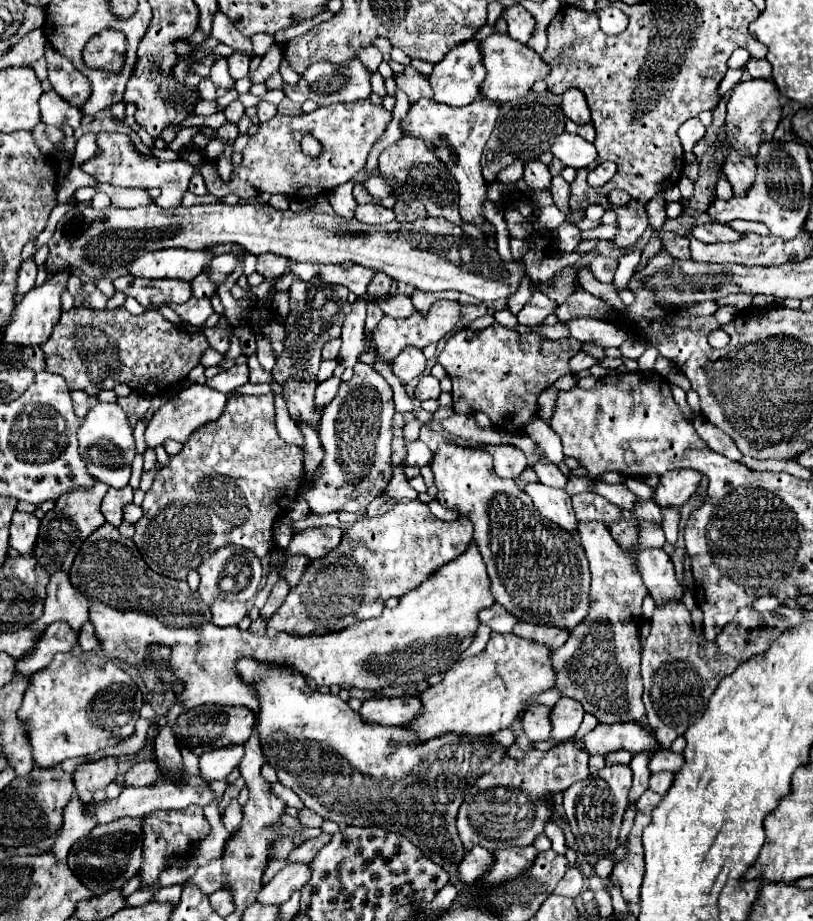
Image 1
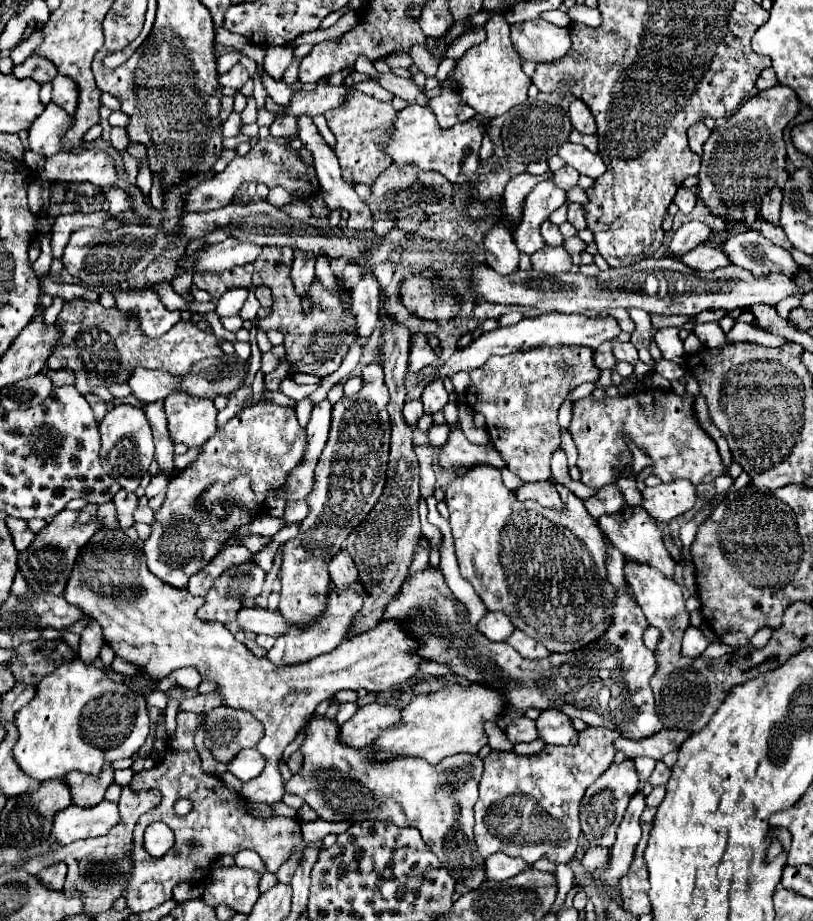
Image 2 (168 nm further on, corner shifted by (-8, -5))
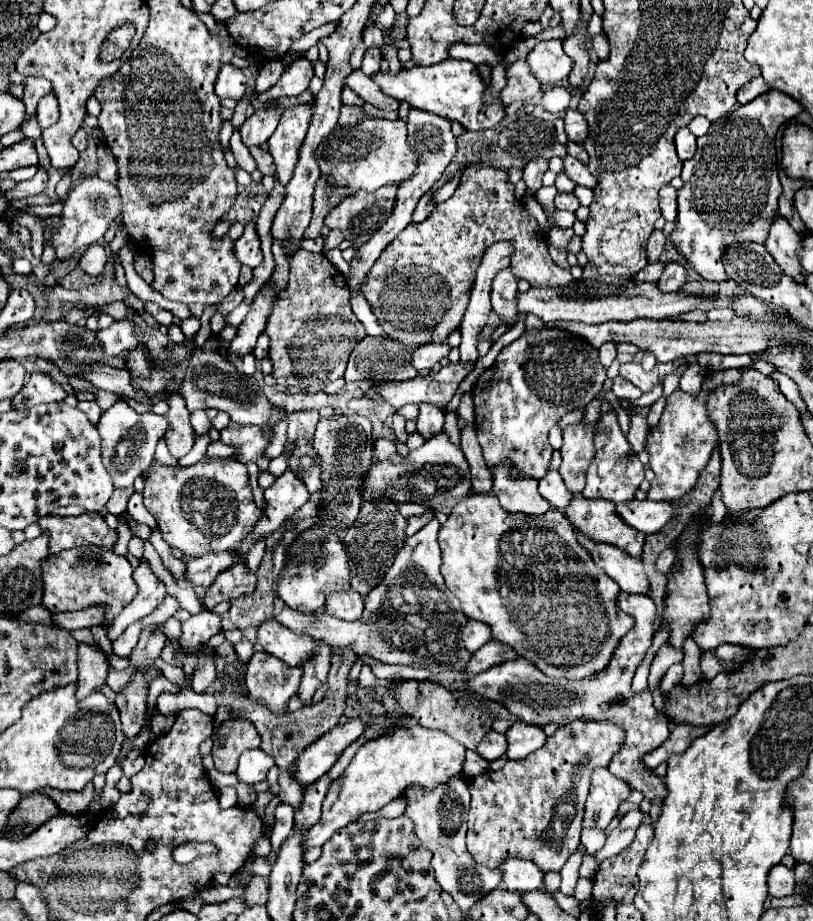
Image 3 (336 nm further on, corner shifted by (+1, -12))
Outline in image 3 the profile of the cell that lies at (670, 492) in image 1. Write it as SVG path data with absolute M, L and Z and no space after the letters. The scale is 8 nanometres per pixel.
M631 499L617 505L617 513L623 517L627 525L643 533L657 533L667 525L673 517L673 503L671 501L653 501L653 499Z

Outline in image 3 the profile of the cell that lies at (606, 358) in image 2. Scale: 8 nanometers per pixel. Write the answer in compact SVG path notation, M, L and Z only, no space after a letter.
M607 343L607 345L601 345L601 347L599 347L599 359L601 359L601 365L603 365L605 369L613 363L615 355L617 355L615 343Z

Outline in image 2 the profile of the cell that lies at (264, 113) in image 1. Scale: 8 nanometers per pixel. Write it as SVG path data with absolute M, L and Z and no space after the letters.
M284 116L278 118L272 126L270 126L270 134L274 138L294 138L298 134L298 118L296 116Z

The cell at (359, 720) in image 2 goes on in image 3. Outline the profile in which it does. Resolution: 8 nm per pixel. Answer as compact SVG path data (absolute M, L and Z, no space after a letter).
M353 719L345 725L337 725L335 729L327 731L299 755L295 781L299 781L301 785L317 781L323 773L327 773L327 769L335 765L341 753L361 737L365 729L367 723L363 723L361 719Z

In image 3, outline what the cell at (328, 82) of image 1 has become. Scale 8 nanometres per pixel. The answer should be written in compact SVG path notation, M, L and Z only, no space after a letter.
M259 109L247 121L239 127L243 143L249 145L261 145L265 143L273 131L277 129L277 123L283 115L283 109Z

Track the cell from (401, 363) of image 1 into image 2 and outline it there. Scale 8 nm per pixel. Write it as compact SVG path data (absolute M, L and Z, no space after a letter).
M414 336L412 338L412 346L410 346L410 364L408 370L410 372L418 372L426 366L434 366L438 362L436 352L430 348L428 340L424 336Z

